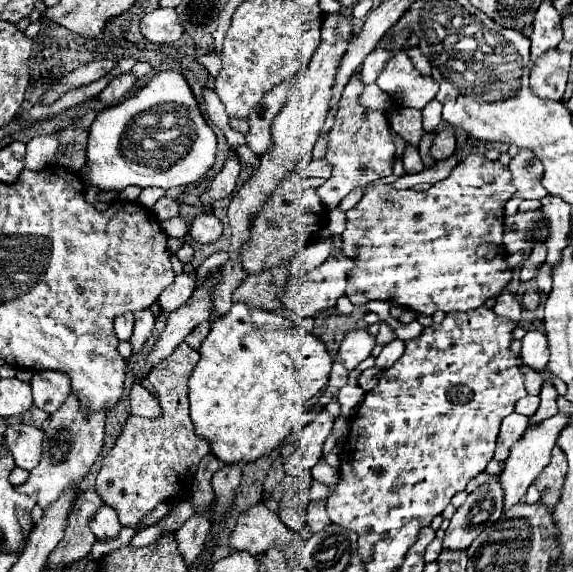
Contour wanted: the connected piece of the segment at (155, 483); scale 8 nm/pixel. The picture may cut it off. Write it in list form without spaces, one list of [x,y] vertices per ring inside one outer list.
[[[180,343],[170,357],[160,361],[160,365],[150,371],[148,381],[158,393],[162,415],[158,419],[130,415],[120,437],[116,439],[116,445],[102,459],[96,489],[104,503],[116,511],[122,525],[136,527],[160,501],[178,503],[188,497],[198,463],[210,453],[208,441],[194,433],[188,409],[188,379],[198,359],[198,351]]]

